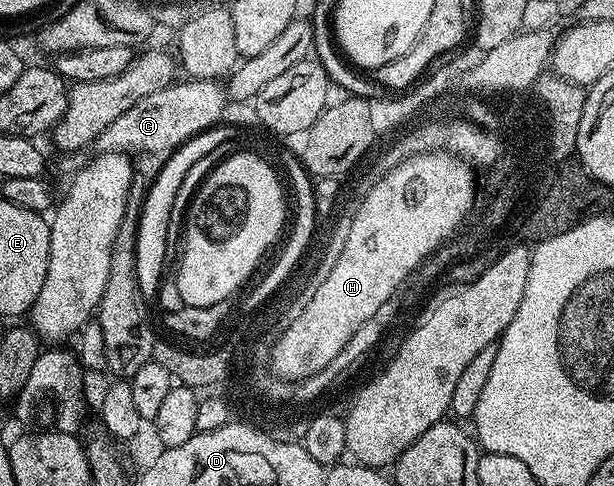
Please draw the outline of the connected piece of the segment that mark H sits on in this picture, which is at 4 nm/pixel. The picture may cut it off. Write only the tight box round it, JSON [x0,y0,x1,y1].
[271,154,470,383]

